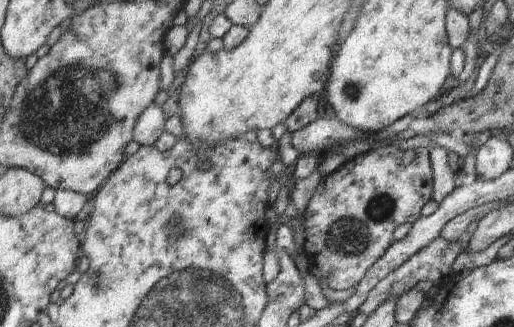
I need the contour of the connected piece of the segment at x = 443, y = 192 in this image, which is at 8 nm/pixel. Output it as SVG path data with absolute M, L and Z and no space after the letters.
M428 145L426 147L429 150L434 174L432 200L439 205L456 188L454 182L455 174L449 170L447 150L445 148Z

